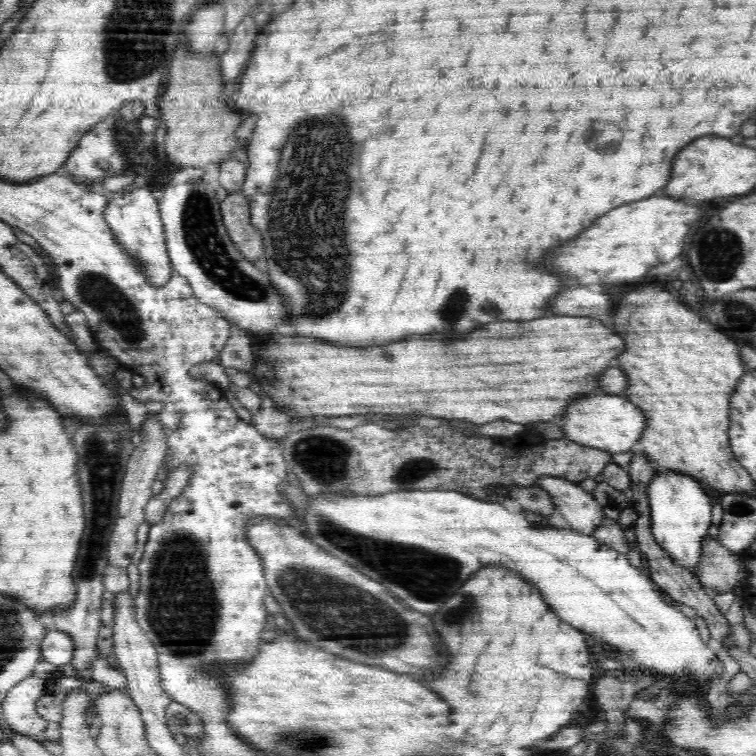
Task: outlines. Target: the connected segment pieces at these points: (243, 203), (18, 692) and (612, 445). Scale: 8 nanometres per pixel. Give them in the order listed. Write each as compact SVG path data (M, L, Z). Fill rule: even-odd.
M242 191L226 196L221 202L220 212L230 240L252 264L264 254L262 235L254 229L250 219L250 205Z
M34 674L13 686L3 702L1 716L14 733L41 736L48 721L37 714L36 704L44 690L44 680Z
M604 392L585 393L580 398L574 398L568 402L566 406L566 412L562 416L563 432L565 437L577 442L578 444L597 448L613 454L618 452L630 452L639 447L638 439L641 437L643 427L645 426L645 420L640 409L636 405L632 404L632 401L628 400L628 397L624 394L605 394Z

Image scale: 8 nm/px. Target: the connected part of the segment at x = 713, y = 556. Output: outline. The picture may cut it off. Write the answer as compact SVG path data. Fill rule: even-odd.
M711 536L702 540L698 564L694 566L694 571L702 586L710 588L712 592L732 591L742 578L747 578L741 555L728 550L718 538Z

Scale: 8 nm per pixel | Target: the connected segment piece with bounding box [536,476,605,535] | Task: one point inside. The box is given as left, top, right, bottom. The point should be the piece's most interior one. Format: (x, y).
(580, 509)

